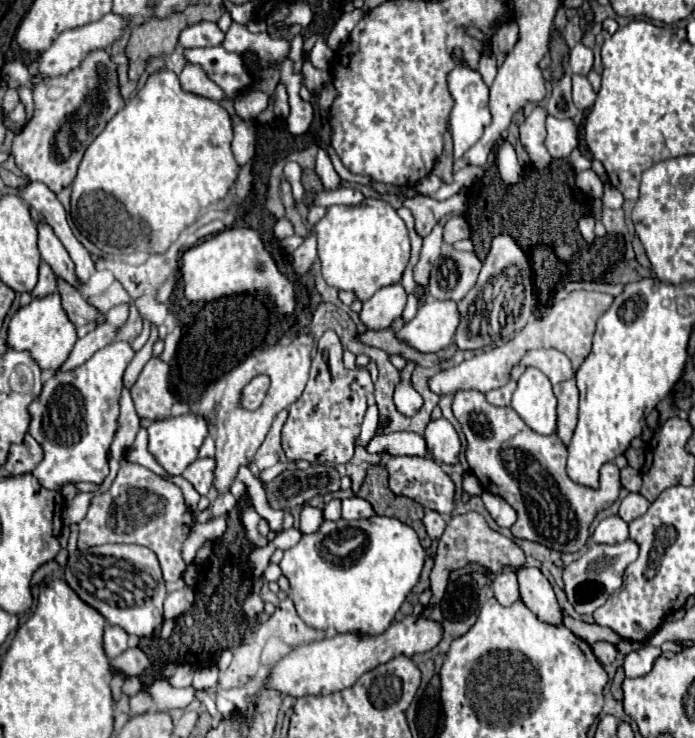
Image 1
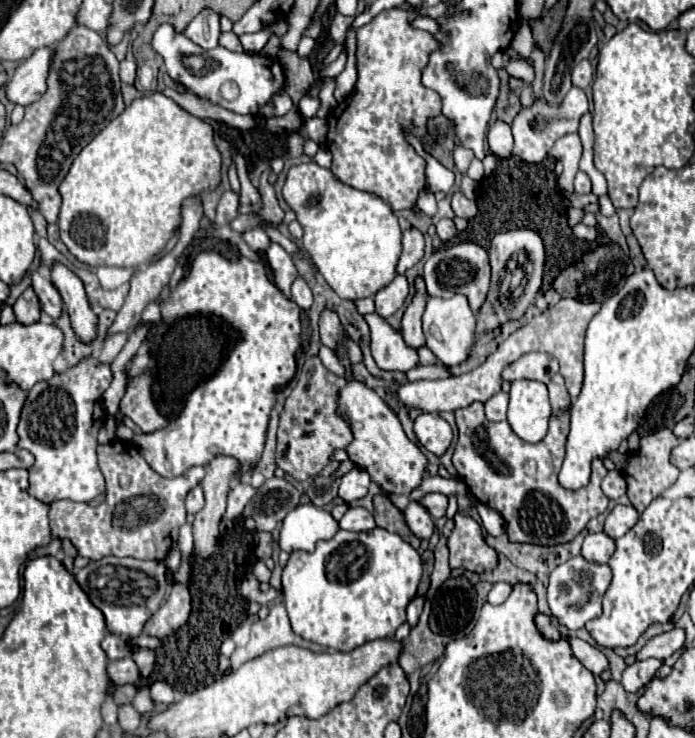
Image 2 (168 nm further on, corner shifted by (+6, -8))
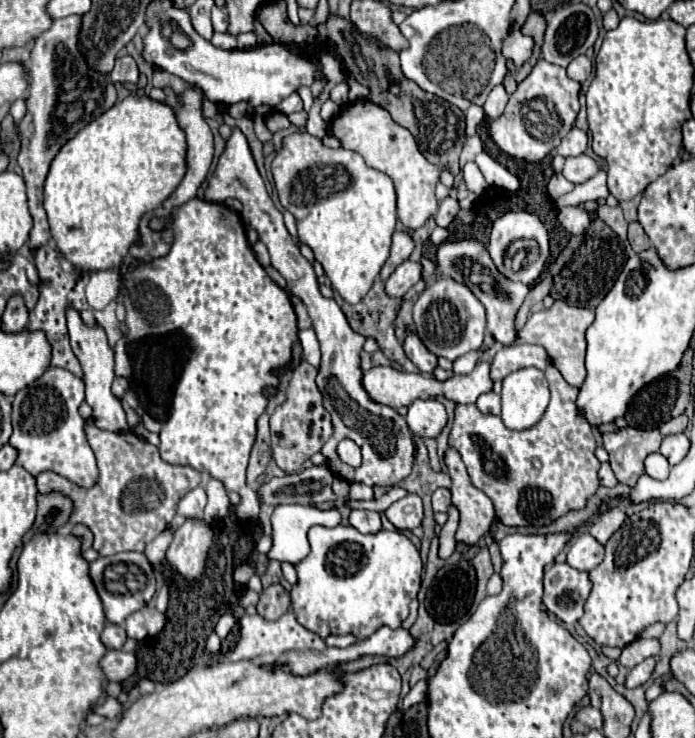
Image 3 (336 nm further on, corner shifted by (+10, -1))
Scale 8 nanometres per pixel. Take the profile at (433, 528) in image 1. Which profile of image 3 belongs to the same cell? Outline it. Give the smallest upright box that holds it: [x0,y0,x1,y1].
[386,495,424,529]

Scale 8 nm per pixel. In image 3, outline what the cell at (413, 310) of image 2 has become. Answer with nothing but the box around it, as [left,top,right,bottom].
[404,329,436,373]

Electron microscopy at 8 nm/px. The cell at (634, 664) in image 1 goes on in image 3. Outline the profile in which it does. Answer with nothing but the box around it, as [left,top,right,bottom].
[624,657,654,689]

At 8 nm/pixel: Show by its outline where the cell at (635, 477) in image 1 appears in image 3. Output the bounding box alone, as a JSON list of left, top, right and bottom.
[598,463,618,487]

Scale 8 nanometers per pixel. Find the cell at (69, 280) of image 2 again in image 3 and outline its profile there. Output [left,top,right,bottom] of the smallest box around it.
[66,309,128,433]

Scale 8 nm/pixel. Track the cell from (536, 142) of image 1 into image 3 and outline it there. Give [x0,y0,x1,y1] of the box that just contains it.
[490,59,580,163]

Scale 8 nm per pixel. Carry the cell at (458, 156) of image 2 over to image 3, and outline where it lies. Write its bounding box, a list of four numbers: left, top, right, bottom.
[466,105,484,139]

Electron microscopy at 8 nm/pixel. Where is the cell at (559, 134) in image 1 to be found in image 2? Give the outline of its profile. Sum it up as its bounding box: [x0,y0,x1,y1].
[550,134,582,196]

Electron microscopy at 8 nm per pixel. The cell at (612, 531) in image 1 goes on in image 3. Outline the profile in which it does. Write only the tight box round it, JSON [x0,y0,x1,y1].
[568,533,604,571]

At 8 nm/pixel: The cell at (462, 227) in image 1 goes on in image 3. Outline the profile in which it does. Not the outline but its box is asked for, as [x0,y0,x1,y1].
[434,197,460,227]

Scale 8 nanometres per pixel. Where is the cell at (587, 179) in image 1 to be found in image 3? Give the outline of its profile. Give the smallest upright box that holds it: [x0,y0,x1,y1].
[562,155,598,185]

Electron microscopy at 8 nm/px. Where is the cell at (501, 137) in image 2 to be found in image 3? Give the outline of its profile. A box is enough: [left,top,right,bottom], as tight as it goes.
[484,85,508,121]

